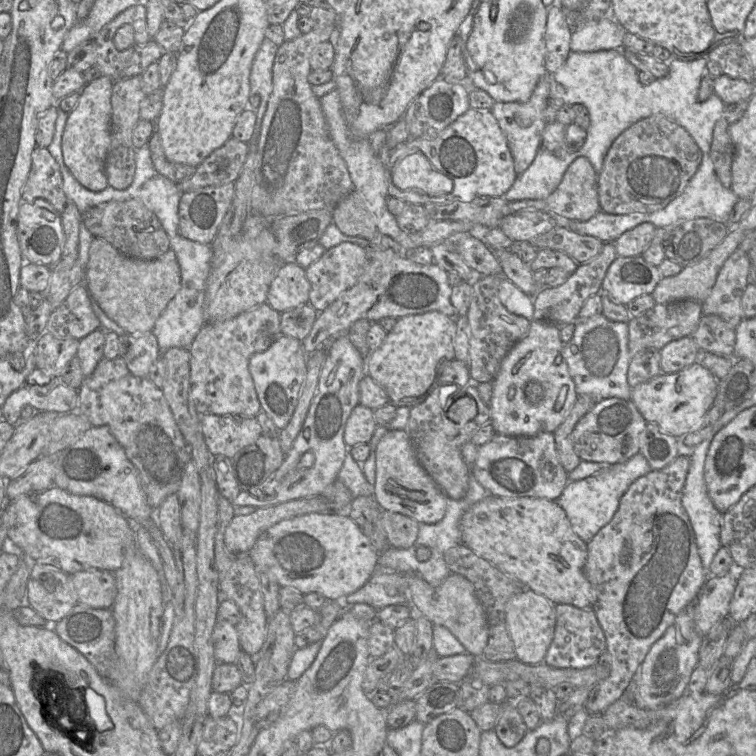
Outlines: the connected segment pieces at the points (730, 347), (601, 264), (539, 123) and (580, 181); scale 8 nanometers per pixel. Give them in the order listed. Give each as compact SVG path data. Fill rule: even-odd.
M703 314L697 329L690 335L700 350L718 356L733 357L736 328L715 314Z
M604 243L601 252L588 262L579 264L567 281L557 287L544 287L533 296L534 319L558 326L574 323L584 302L602 291L602 282L609 266L618 257L614 243Z
M545 75L534 88L527 102L495 102L490 109L507 140L517 176L527 170L541 148L541 136L546 125L543 119L543 111L548 106L551 87L551 76Z
M579 157L569 165L562 181L548 198L509 202L511 213L523 210L540 210L571 221L588 221L601 210L598 200L597 175L590 161L585 157Z

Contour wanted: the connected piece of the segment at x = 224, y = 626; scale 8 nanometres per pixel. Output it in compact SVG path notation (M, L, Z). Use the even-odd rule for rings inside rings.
M218 619L213 632L212 643L217 663L234 664L242 651L237 630L226 620Z

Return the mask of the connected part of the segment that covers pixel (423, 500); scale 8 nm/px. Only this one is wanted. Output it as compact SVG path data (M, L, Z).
M406 430L388 431L377 445L373 497L384 511L400 513L426 524L436 524L443 519L449 498L418 461Z

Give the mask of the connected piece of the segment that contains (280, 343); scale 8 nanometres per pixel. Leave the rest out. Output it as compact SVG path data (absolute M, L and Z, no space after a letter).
M281 335L265 351L253 354L249 359L252 376L261 409L282 430L291 420L306 378L307 354L301 341Z

